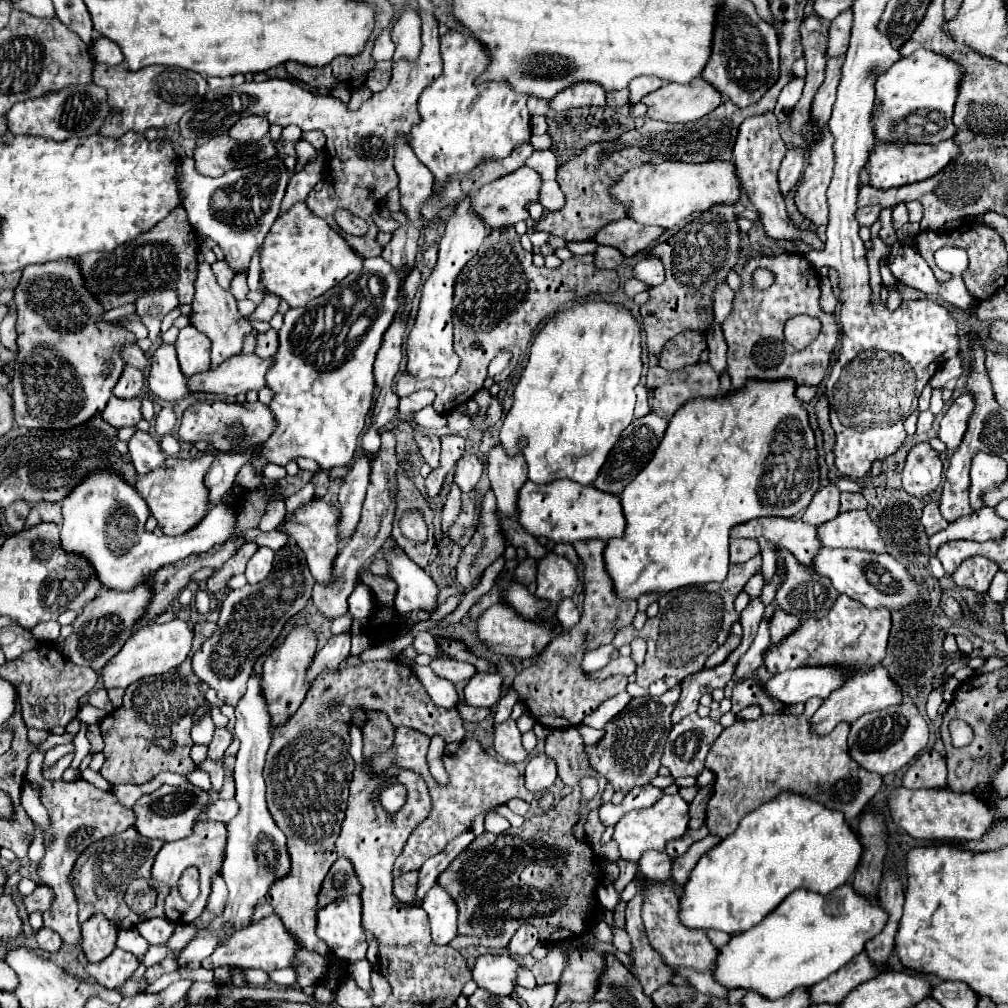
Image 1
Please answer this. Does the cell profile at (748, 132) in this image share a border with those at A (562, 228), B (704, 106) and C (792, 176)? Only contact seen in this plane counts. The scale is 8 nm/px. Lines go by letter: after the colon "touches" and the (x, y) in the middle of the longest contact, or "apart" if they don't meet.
A: touches (738, 130)
B: apart
C: touches (777, 174)

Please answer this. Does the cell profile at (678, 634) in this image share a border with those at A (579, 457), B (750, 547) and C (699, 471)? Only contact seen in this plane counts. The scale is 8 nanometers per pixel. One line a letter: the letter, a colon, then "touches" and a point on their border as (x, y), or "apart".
A: apart
B: touches (746, 560)
C: touches (699, 584)

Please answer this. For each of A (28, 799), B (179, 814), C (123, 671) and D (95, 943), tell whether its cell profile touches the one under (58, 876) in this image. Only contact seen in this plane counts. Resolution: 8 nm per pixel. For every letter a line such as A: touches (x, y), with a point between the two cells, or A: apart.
A: touches (47, 812)
B: touches (134, 816)
C: apart
D: touches (80, 932)

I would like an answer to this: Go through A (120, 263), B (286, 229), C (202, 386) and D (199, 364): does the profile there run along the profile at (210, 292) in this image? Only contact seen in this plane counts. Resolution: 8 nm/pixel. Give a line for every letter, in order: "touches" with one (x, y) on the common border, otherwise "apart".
A: touches (194, 283)
B: apart
C: touches (225, 359)
D: touches (207, 338)

